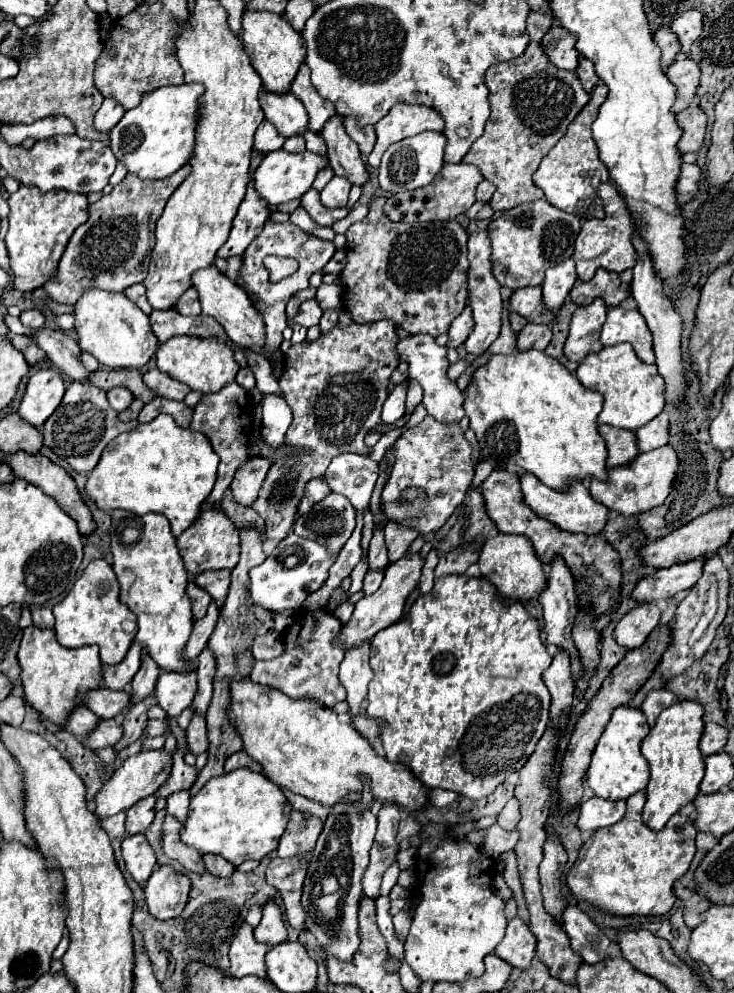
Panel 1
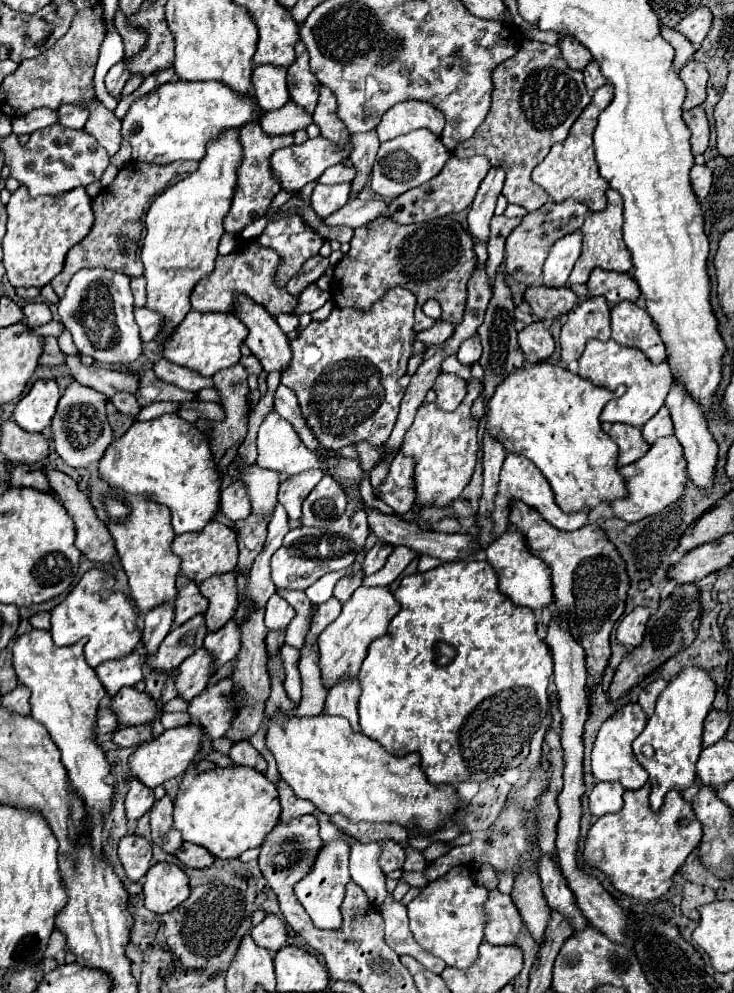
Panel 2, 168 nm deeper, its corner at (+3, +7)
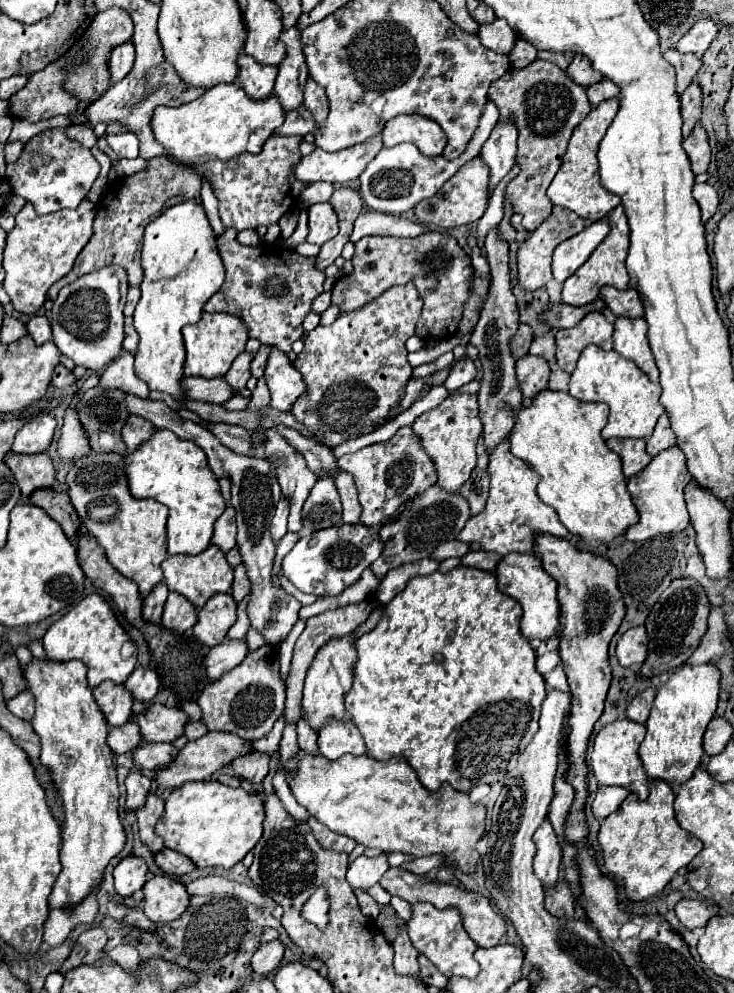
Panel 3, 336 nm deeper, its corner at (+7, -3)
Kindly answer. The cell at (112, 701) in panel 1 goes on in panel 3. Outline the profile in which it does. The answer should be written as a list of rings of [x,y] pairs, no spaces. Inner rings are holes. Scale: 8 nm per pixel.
[[[152,704],[142,714],[132,714],[144,742],[172,742],[182,736],[188,716],[180,708]]]

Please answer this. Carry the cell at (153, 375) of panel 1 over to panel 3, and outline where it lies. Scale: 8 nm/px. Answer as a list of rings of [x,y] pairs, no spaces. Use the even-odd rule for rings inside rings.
[[[182,378],[180,386],[184,390],[184,394],[192,400],[202,400],[202,402],[210,402],[210,404],[222,404],[224,400],[232,398],[232,390],[228,388],[224,378],[212,378],[212,380],[204,380],[204,378]]]

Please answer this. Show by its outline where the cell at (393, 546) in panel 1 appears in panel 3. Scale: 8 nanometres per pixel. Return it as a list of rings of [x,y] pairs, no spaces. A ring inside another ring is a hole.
[[[400,428],[390,440],[380,444],[370,444],[354,454],[346,454],[338,458],[340,468],[354,476],[360,504],[362,504],[362,524],[386,524],[396,520],[400,512],[406,508],[416,494],[422,494],[436,482],[436,470],[432,468],[432,460],[420,452],[420,444],[416,444],[416,436],[412,436],[412,428]]]

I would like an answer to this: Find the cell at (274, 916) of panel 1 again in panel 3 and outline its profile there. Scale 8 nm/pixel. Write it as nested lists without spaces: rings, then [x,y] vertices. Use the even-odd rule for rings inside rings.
[[[280,940],[260,944],[260,948],[252,956],[252,970],[256,974],[266,976],[266,974],[270,974],[278,968],[282,956],[284,956],[284,946],[282,946]]]

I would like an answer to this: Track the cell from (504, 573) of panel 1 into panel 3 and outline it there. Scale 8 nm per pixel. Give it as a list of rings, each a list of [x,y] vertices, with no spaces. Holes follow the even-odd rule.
[[[506,554],[496,566],[496,578],[500,592],[512,596],[520,602],[522,614],[522,634],[526,638],[540,638],[546,640],[558,632],[558,600],[556,600],[556,582],[548,572],[542,568],[542,562],[534,554]]]

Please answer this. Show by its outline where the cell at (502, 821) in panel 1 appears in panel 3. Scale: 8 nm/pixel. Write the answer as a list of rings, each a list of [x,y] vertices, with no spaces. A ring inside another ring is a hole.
[[[560,660],[557,667],[545,676],[547,688],[566,688],[569,691],[567,676],[561,664]]]

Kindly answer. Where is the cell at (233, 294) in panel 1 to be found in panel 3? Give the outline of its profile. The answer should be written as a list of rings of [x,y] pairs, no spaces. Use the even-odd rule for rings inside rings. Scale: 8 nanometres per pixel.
[[[270,346],[264,378],[272,394],[270,406],[276,410],[288,412],[296,402],[296,398],[304,392],[304,382],[300,372],[292,366],[288,356],[276,346]]]

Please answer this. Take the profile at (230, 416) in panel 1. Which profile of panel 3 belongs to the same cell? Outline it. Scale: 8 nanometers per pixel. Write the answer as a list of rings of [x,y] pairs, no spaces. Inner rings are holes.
[[[242,352],[242,354],[234,360],[234,364],[232,364],[232,368],[228,370],[228,374],[224,376],[224,380],[230,384],[230,388],[232,388],[234,394],[238,394],[240,390],[246,388],[246,382],[248,382],[248,378],[250,378],[250,368],[248,368],[250,362],[252,362],[252,354]]]

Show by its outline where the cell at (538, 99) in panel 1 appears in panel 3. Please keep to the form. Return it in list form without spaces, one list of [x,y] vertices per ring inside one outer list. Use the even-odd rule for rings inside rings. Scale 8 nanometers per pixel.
[[[538,58],[526,68],[510,68],[490,86],[488,98],[498,106],[500,120],[512,118],[518,128],[516,164],[520,172],[508,182],[504,198],[512,204],[514,212],[524,216],[522,226],[532,232],[552,212],[546,188],[562,164],[562,156],[574,128],[588,116],[592,106],[580,84],[568,78],[556,64]]]

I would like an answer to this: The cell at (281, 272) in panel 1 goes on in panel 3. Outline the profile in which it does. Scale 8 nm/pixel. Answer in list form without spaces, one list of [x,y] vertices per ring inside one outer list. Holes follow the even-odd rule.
[[[226,230],[218,238],[218,250],[226,268],[222,288],[204,304],[204,312],[226,312],[246,324],[248,336],[262,344],[276,344],[282,352],[290,352],[292,344],[304,334],[302,322],[310,312],[312,300],[322,294],[326,274],[312,268],[314,258],[302,256],[296,250],[280,248],[278,244],[260,242],[258,246],[242,246],[236,240],[236,230]]]

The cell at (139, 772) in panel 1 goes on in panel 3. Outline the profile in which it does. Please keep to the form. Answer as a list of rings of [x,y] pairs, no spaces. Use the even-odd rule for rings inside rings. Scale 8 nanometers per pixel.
[[[208,732],[198,740],[186,742],[186,746],[178,750],[178,756],[168,766],[154,770],[154,782],[158,782],[158,786],[162,788],[178,788],[190,780],[208,780],[218,768],[230,764],[236,756],[248,754],[248,752],[250,752],[250,746],[246,740],[240,740],[238,736],[232,736],[228,732]]]

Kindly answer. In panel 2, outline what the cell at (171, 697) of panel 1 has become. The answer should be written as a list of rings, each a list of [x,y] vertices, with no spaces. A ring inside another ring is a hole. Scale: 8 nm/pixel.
[[[202,646],[176,668],[176,688],[184,700],[190,702],[208,686],[208,680],[212,676],[212,664],[212,654],[208,654],[208,650]]]

